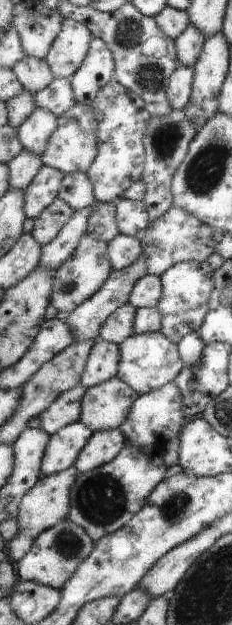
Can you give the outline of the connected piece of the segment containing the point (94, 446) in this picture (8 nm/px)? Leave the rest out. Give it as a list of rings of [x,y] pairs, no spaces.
[[[123,429],[95,432],[90,444],[84,448],[77,461],[81,473],[88,473],[107,463],[112,463],[127,448],[127,437]]]

